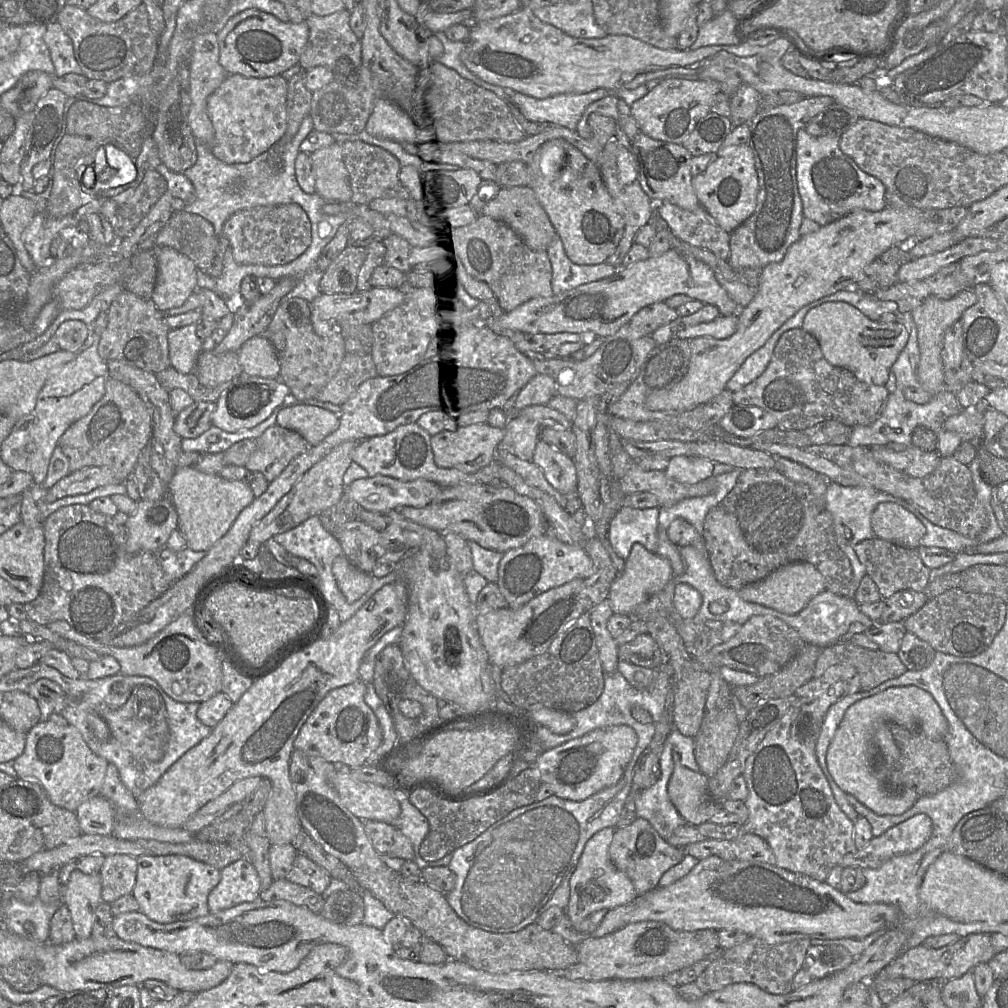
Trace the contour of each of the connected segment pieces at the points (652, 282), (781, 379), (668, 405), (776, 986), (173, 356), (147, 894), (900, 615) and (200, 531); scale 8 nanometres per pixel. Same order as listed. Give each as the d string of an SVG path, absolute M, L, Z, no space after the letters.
M670 248L659 256L649 256L626 267L619 267L609 277L582 284L558 295L532 298L509 312L493 317L500 327L523 333L592 331L607 337L627 324L641 308L664 302L676 294L685 294L703 304L714 305L721 316L736 314L739 308L718 283L713 270L707 264Z
M801 328L786 331L778 340L765 371L754 381L733 392L734 405L757 406L769 412L783 430L804 431L820 422L837 420L847 426L869 425L884 408L889 392L883 385L867 384L850 371L831 365L823 356L816 338Z
M886 206L880 211L856 209L816 232L791 244L783 259L760 271L759 289L752 301L737 313L736 332L726 339L697 337L690 340L691 356L685 376L669 389L651 393L645 405L653 411L687 411L704 405L724 389L726 383L753 352L803 306L839 290L850 289L865 268L883 252L899 244L911 244L924 210L912 206Z
M749 937L743 943L725 949L697 978L696 985L704 994L718 991L734 983L751 983L776 995L792 992L793 978L803 968L810 939L798 939L781 944L768 944Z
M196 324L170 330L168 348L171 367L182 374L194 373L196 361L202 352L203 341L196 333Z
M141 855L137 860L136 883L132 892L139 904L139 911L151 920L167 924L192 920L210 913L208 896L221 880L221 870L182 855Z
M912 589L901 590L885 600L885 608L881 615L881 623L902 622L919 611L929 600L926 592Z
M193 467L177 468L168 484L168 497L178 515L178 527L193 551L208 551L231 528L240 512L252 503L254 494L238 480L226 480L220 475L205 474Z

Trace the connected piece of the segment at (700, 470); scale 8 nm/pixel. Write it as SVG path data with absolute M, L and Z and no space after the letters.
M674 456L669 459L665 474L683 484L696 484L713 474L714 462L696 456Z

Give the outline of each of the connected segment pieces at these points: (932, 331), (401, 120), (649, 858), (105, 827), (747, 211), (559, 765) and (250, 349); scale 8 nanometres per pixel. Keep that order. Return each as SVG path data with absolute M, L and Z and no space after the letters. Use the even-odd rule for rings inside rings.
M973 288L961 291L950 299L941 299L935 296L927 297L918 307L911 311L917 327L919 363L917 378L920 386L932 396L946 389L942 362L942 347L946 330L955 322L960 321L963 313L977 302Z
M376 101L365 131L370 135L395 142L423 144L432 141L433 134L423 125L401 113L390 101Z
M637 818L626 827L615 828L608 853L616 868L630 878L638 895L658 887L661 876L680 863L685 855L683 848L667 843L644 818Z
M102 795L83 802L76 810L82 834L111 835L115 823L115 809Z
M741 144L722 156L716 156L704 172L692 177L692 187L700 205L718 225L728 233L734 231L755 211L759 191L755 160L749 144Z
M626 725L595 729L582 737L544 751L535 763L530 764L539 770L542 783L549 784L554 795L567 800L582 801L607 787L615 785L620 780L632 758L637 741L635 731Z
M265 336L247 340L238 351L238 360L243 374L262 378L277 379L280 364L277 352Z

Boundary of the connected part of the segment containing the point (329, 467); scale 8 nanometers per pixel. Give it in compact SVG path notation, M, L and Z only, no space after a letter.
M351 440L339 444L313 465L270 512L253 525L248 541L264 544L273 536L287 532L309 517L318 516L322 511L336 505L345 492L343 476L352 462L351 452L358 442Z

